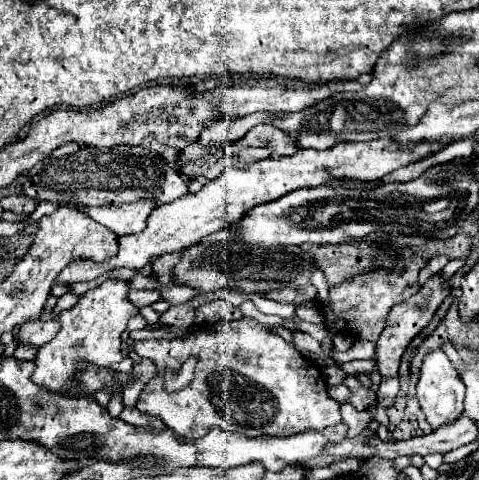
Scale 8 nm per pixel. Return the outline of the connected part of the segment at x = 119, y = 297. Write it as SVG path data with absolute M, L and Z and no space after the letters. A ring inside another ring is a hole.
M108 278L94 290L78 296L78 302L72 308L60 312L58 334L48 344L38 348L32 382L52 390L64 390L64 386L72 386L72 366L76 358L84 358L96 366L112 366L120 362L124 358L120 336L128 320L140 312L140 308L128 300L132 290L134 288L128 280ZM76 342L80 342L82 348L74 348Z

